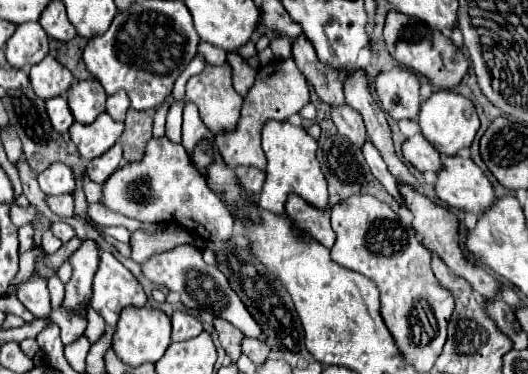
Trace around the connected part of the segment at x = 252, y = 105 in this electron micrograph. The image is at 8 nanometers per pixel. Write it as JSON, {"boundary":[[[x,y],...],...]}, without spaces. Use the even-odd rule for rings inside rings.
{"boundary":[[[293,58],[289,60],[277,60],[267,66],[261,66],[255,78],[253,88],[245,96],[245,104],[241,110],[241,118],[233,134],[217,134],[215,142],[221,150],[221,156],[225,158],[227,166],[255,166],[259,170],[265,170],[265,156],[261,152],[261,130],[265,122],[277,120],[285,122],[289,116],[297,114],[305,104],[309,102],[309,88],[305,76],[295,66]]]}

